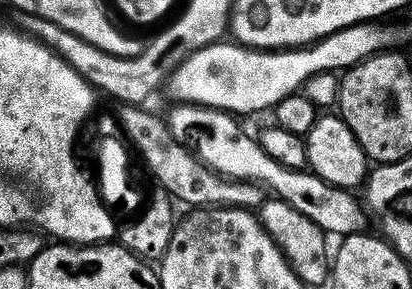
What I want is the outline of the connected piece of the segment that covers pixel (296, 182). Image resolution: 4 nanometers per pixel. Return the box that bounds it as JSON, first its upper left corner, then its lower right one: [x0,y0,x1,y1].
[165,103,369,235]

